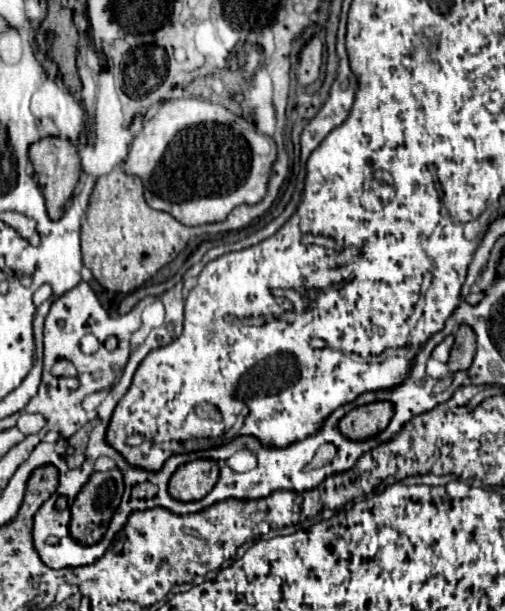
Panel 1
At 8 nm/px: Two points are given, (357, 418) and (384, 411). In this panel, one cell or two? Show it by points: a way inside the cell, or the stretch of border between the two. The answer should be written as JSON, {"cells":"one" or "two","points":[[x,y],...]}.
{"cells":"one","points":[[371,419]]}

